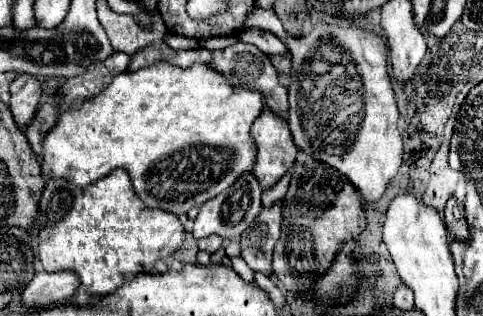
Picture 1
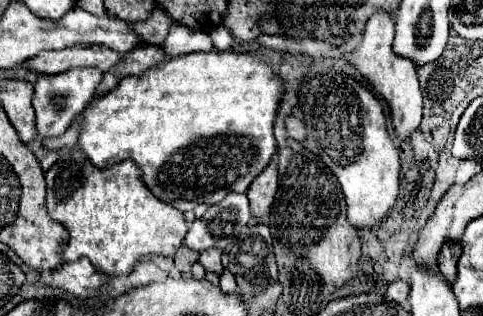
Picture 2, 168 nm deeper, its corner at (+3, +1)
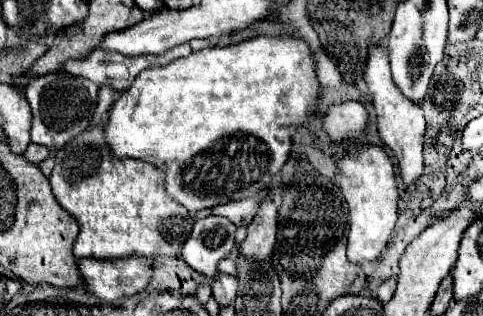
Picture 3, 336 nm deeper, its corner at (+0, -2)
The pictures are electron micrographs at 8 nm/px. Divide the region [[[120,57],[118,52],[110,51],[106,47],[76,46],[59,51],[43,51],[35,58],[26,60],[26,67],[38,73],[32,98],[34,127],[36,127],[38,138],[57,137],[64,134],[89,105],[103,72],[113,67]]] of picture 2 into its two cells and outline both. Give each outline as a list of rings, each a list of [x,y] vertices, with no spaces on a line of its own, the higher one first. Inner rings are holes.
[[[70,47],[59,51],[43,51],[35,58],[26,60],[26,67],[32,68],[34,73],[59,74],[70,68],[91,67],[106,72],[119,61],[118,52],[110,51],[106,47]]]
[[[91,67],[70,68],[66,72],[53,75],[38,75],[32,98],[34,127],[36,127],[38,138],[57,137],[64,134],[89,105],[102,75],[101,70]]]

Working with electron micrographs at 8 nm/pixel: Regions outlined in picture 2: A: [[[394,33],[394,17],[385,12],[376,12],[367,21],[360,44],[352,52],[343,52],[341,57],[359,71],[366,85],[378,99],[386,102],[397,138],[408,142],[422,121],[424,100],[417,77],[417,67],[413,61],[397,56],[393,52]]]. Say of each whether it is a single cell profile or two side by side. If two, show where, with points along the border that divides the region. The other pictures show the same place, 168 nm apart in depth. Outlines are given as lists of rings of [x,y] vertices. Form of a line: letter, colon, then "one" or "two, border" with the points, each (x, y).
A: one

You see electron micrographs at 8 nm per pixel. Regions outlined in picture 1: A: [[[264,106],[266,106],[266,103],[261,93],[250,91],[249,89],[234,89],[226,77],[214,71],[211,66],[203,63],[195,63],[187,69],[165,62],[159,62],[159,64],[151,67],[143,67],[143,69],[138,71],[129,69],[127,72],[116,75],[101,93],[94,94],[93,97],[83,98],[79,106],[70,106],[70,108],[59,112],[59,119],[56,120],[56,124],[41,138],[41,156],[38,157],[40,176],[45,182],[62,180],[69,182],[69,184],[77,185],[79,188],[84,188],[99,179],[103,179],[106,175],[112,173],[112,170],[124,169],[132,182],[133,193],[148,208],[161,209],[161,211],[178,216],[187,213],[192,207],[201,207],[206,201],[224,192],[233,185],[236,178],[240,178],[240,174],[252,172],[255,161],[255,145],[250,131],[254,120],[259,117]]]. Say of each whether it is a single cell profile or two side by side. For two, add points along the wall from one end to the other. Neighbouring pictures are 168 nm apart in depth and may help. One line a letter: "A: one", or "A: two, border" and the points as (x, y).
A: one

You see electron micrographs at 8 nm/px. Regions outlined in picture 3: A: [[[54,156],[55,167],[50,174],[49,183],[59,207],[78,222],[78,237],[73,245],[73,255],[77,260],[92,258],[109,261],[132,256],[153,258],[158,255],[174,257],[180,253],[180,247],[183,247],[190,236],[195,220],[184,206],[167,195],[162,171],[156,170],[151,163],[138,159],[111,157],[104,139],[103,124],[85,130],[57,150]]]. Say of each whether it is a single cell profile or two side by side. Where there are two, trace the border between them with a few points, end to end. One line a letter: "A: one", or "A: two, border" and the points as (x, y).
A: one

